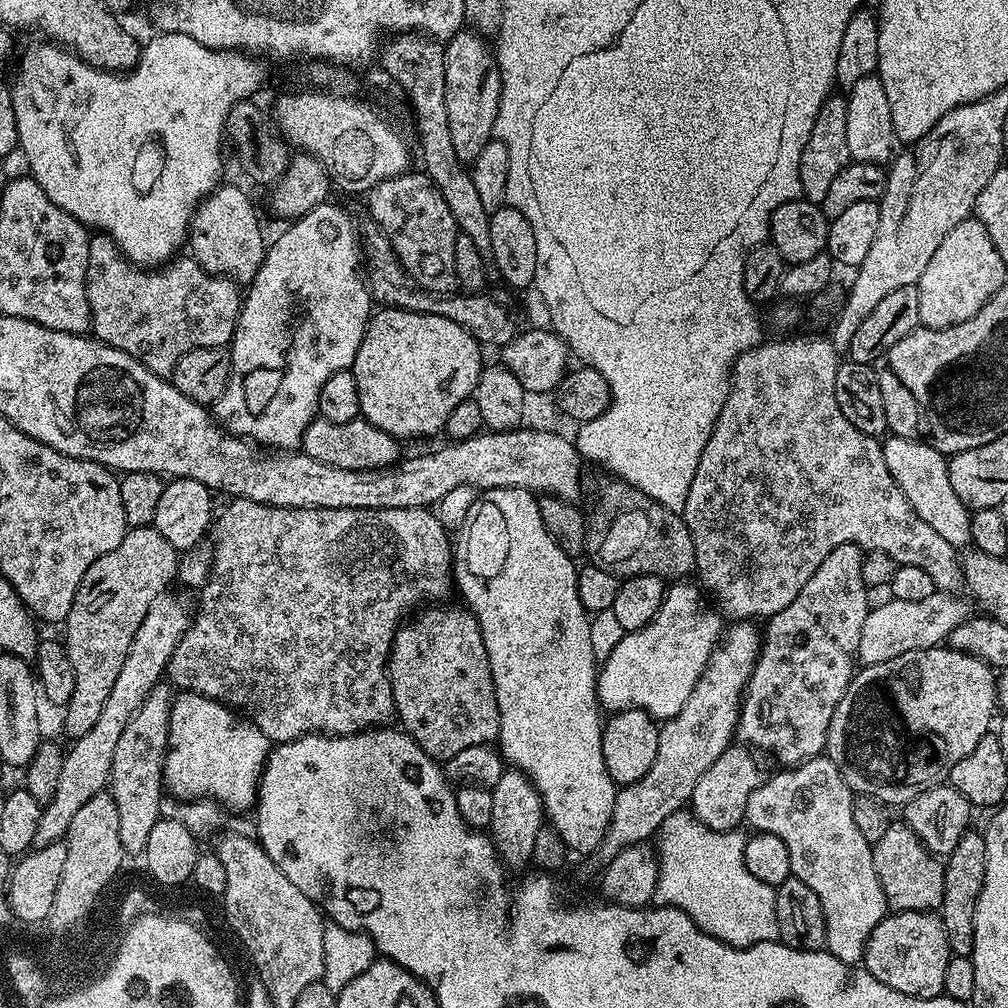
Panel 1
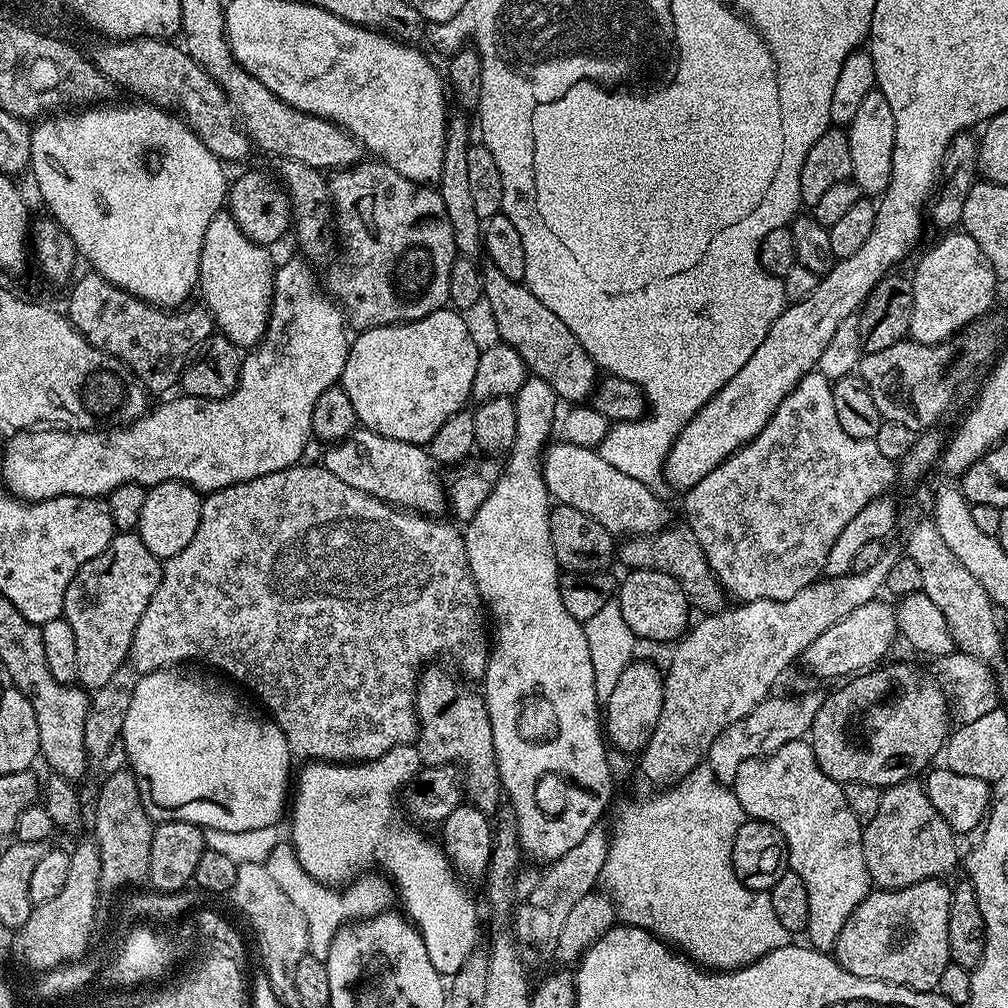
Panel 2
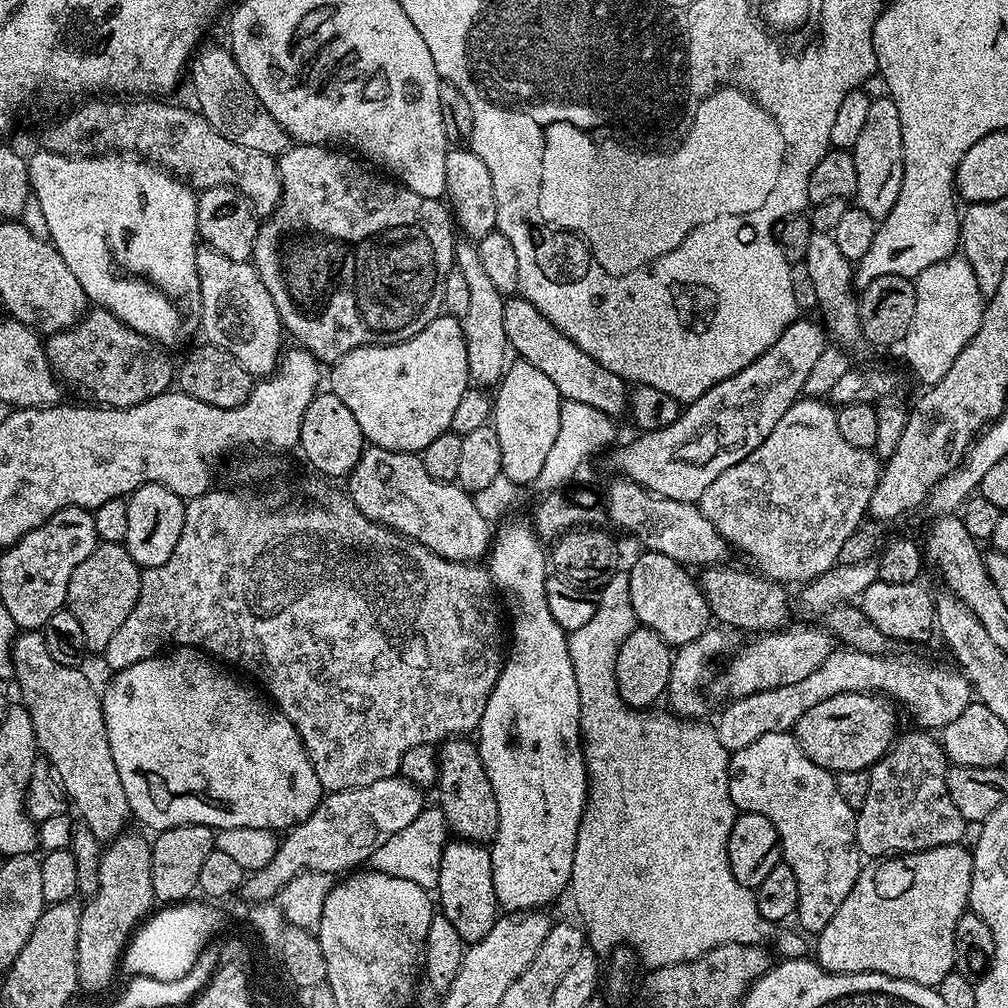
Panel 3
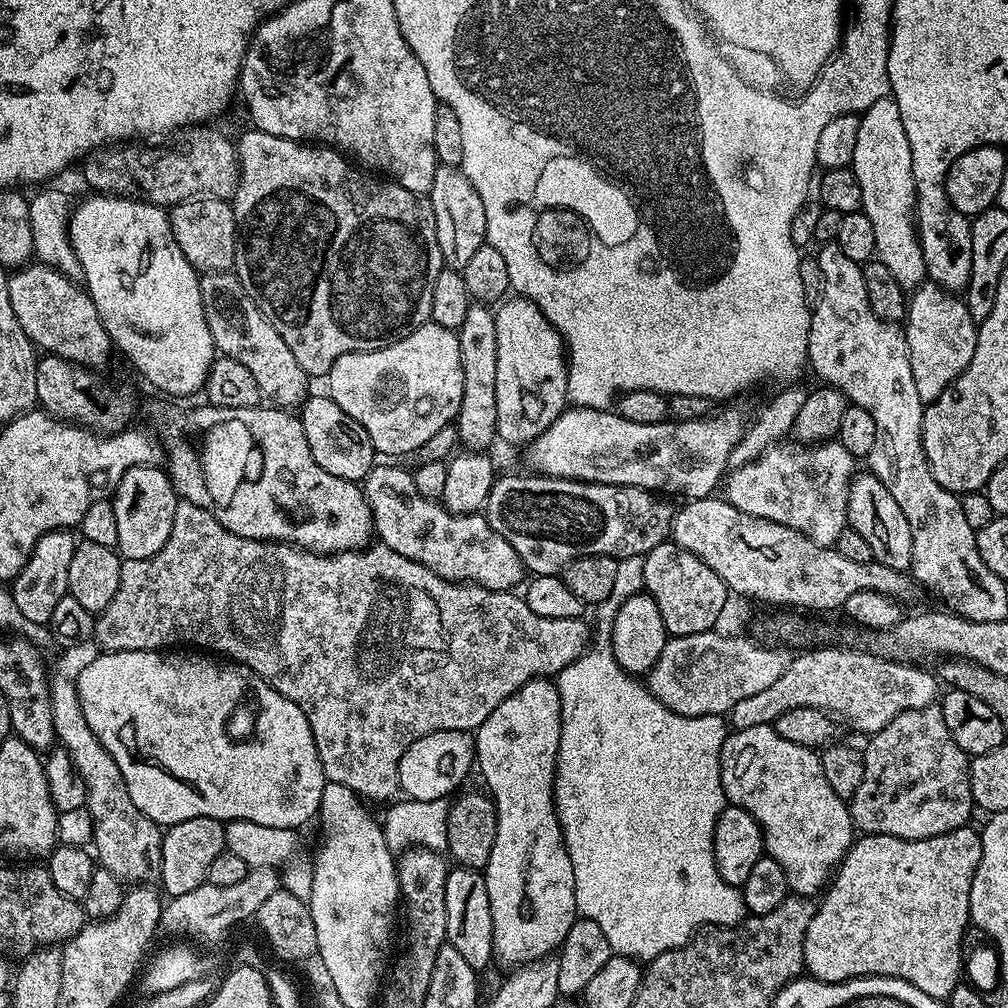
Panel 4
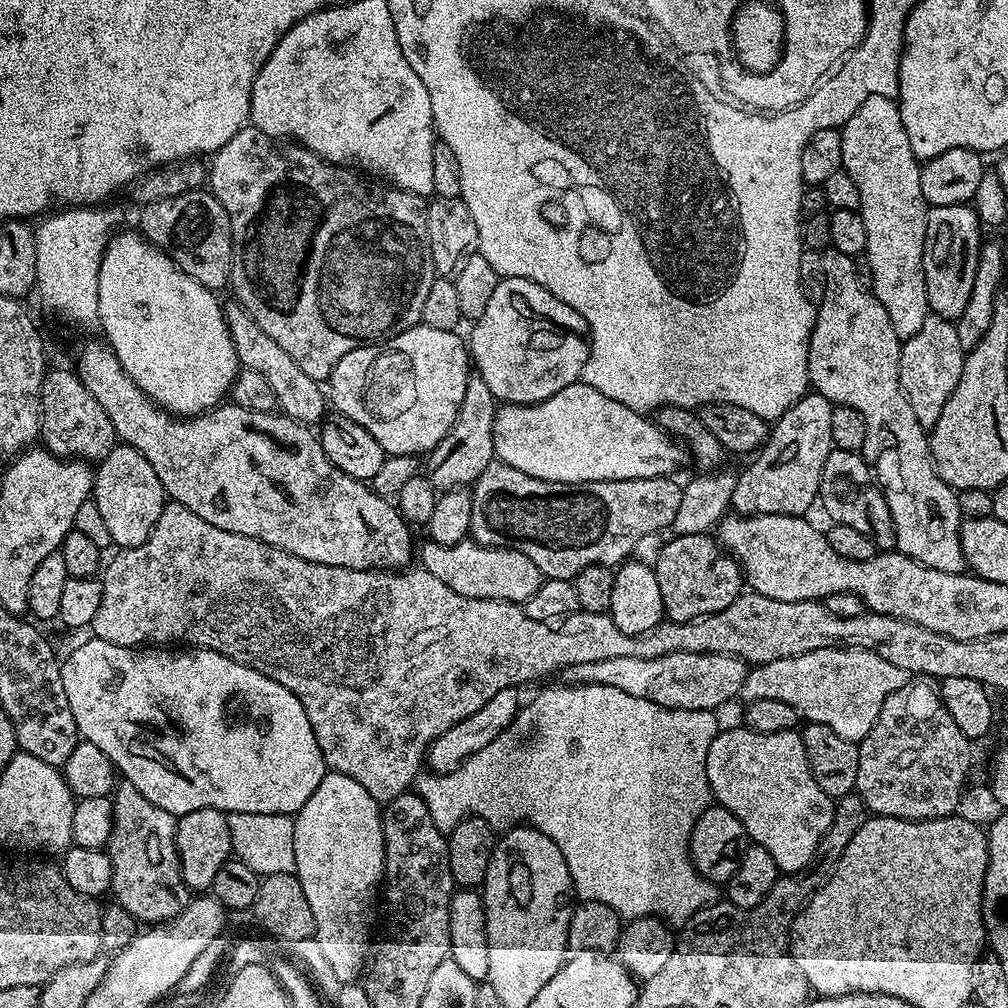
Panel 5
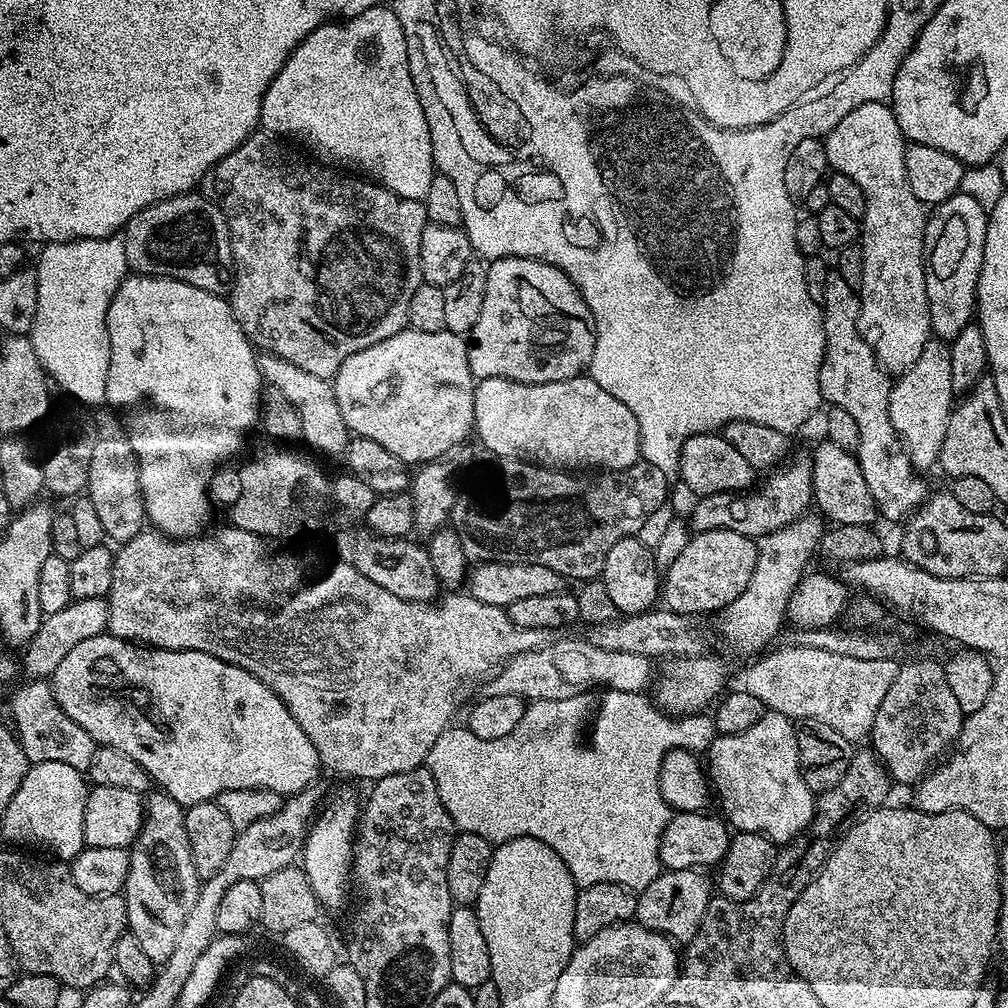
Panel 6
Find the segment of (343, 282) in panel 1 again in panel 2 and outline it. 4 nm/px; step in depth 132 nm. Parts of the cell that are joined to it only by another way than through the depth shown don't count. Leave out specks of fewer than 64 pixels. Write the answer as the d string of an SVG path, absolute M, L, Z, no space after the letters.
M288 260L275 269L268 329L260 343L243 357L239 385L229 396L211 400L180 394L177 400L168 400L157 408L155 405L131 426L117 426L111 430L78 432L40 426L35 430L13 431L4 448L3 487L25 502L59 496L104 498L118 486L151 486L167 480L180 480L197 492L207 494L301 463L308 440L313 439L314 402L318 402L322 390L339 381L346 366L350 335L343 308L328 295L321 281L320 284L316 281L315 274L303 264L305 261L300 260Z

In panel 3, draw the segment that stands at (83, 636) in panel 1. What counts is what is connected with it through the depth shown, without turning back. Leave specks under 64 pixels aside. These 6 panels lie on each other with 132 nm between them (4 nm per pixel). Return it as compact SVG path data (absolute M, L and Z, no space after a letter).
M97 543L96 548L86 558L86 562L78 565L78 570L70 574L68 587L67 609L78 618L82 625L85 645L92 648L96 654L103 653L106 642L114 638L118 626L130 618L130 610L138 602L140 593L140 565L130 558L127 548L123 544Z

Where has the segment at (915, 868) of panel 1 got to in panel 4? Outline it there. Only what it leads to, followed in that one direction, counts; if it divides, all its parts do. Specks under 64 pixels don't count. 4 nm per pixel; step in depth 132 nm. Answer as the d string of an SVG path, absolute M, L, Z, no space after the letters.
M939 707L906 710L867 740L868 749L862 752L864 777L850 799L852 822L861 833L921 840L953 832L971 821L970 758L946 730Z

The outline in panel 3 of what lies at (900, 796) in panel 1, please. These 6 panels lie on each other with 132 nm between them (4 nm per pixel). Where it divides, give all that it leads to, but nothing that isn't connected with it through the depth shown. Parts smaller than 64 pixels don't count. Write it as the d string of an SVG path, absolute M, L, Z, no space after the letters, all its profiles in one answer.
M866 692L834 694L834 698L810 706L798 718L794 735L806 758L826 771L833 774L862 771L879 762L892 747L898 735L896 712L897 705L886 696Z

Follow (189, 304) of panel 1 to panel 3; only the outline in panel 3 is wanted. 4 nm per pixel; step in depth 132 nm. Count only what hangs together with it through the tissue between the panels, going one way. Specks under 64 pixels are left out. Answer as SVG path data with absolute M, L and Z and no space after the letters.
M93 307L74 326L53 332L44 340L52 371L65 385L89 396L89 401L105 408L138 406L174 384L174 360L148 336L138 334L107 308Z

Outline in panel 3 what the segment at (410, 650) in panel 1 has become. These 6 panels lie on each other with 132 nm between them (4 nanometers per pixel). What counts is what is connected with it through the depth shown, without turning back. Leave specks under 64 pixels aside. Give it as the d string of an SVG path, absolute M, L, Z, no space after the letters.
M449 738L438 748L438 807L446 818L449 829L461 840L473 840L475 844L491 845L498 834L498 798L494 798L494 786L486 778L480 749L468 738Z

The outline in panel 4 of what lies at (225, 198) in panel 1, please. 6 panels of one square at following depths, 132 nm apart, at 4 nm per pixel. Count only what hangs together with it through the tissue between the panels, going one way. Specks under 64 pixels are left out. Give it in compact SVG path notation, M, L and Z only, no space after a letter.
M231 271L203 273L200 276L200 293L206 314L206 326L210 326L217 353L234 358L234 362L242 362L242 366L246 366L250 374L254 374L261 397L265 401L285 410L303 405L310 392L310 377L304 373L302 366L298 366L294 353L290 346L286 346L278 330L270 326L262 310L258 310L250 294L246 294L239 278Z

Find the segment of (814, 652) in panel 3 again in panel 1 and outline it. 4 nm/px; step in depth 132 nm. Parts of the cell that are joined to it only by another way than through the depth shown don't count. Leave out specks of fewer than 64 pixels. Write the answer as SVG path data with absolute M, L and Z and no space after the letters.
M936 591L930 598L922 598L918 602L902 602L891 598L885 599L885 604L880 604L869 611L866 622L862 626L862 634L858 638L856 656L861 665L881 664L890 658L898 658L898 654L906 654L910 650L935 648L947 641L948 635L955 630L964 620L969 619L968 604L963 600L963 595L951 592Z

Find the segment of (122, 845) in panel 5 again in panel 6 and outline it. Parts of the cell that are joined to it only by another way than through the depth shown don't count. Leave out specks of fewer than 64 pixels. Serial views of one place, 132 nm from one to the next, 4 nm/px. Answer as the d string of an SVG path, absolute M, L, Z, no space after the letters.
M162 790L147 793L144 824L128 853L130 870L122 893L128 915L127 931L138 938L144 953L157 966L163 966L174 951L182 922L186 922L186 914L194 907L202 883L194 870L194 858L190 858L185 811L185 805L174 802L174 798Z

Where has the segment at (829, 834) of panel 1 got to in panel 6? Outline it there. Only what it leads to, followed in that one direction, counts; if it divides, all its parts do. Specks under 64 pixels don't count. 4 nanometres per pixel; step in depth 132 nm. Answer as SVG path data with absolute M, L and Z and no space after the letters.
M765 711L764 716L750 726L750 730L729 736L717 735L708 748L706 759L707 779L715 795L720 795L719 811L736 832L762 834L777 846L790 844L796 837L807 833L816 813L817 797L806 784L799 760L796 725L789 717L780 712Z

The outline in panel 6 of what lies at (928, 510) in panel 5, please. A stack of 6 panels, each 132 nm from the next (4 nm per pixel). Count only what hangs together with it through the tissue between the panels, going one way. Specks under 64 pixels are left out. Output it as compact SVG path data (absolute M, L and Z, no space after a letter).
M839 270L829 271L822 307L826 342L820 367L820 395L831 407L846 410L854 417L860 437L860 445L854 455L862 466L862 478L866 478L866 486L870 486L870 494L876 500L877 513L883 519L885 516L888 520L907 521L928 499L930 488L924 485L920 477L923 475L914 471L901 433L896 432L894 422L890 422L893 381L889 373L880 367L874 350L858 330L860 298L857 289L842 278Z

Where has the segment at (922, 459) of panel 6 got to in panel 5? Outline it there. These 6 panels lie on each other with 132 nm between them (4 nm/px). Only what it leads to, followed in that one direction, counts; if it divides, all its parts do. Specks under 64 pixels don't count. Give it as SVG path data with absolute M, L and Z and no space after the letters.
M930 314L926 322L922 322L922 330L918 334L907 337L900 345L900 385L904 391L906 402L914 410L914 418L926 430L931 430L942 414L942 406L954 394L954 386L958 386L958 378L962 378L962 366L966 350L962 342L958 342L958 330L953 321Z

